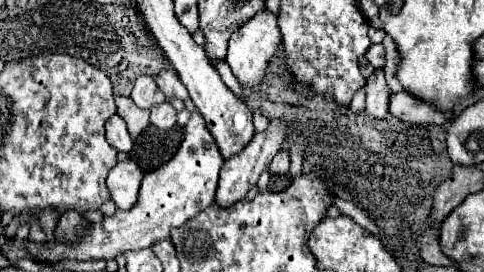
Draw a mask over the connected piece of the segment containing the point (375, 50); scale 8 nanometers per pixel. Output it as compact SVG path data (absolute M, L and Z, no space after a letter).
M379 43L379 45L371 45L369 47L369 51L367 51L367 61L375 67L375 69L379 69L379 67L383 67L383 57L385 57L385 47Z

